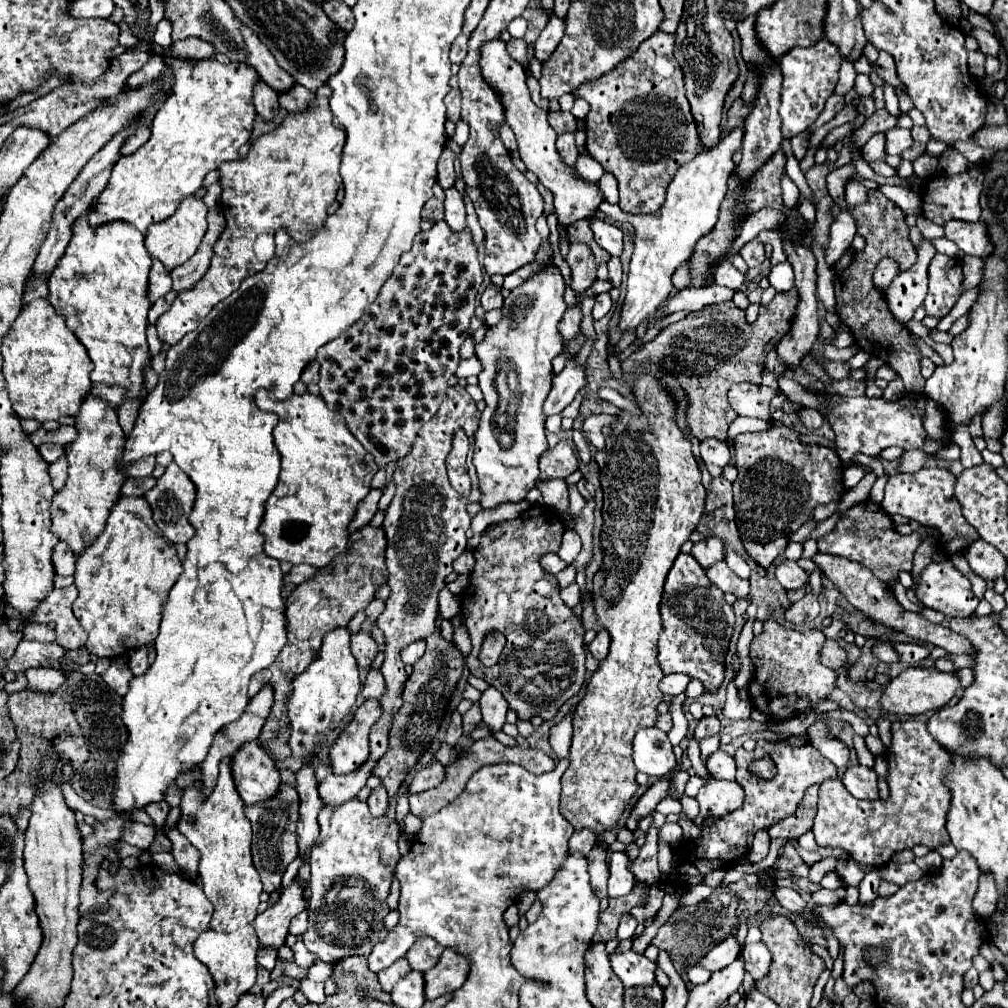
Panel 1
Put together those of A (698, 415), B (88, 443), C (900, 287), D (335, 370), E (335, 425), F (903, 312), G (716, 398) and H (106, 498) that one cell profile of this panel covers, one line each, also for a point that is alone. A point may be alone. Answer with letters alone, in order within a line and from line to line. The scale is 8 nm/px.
A G
B H
C F
D
E

